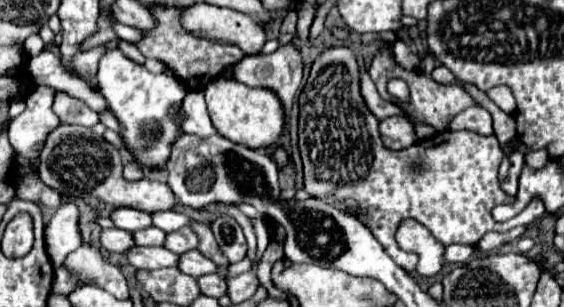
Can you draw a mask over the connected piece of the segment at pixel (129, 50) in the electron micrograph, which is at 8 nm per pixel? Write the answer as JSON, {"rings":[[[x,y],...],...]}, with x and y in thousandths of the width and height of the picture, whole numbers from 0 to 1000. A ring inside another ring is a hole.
{"rings":[[[215,134],[211,140],[211,160],[218,166],[218,179],[225,186],[225,192],[236,192],[239,205],[257,205],[257,186],[243,166],[243,153],[236,147],[236,140],[225,140],[225,134]]]}

